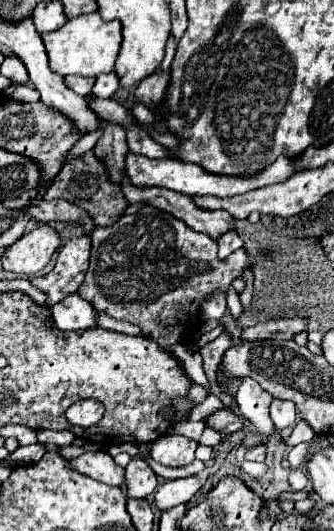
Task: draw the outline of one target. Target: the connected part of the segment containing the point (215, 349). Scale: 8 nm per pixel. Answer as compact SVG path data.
M224 332L218 336L216 340L204 344L204 346L200 348L200 356L202 356L202 360L204 360L204 372L206 372L206 378L208 378L208 382L210 382L210 392L216 394L228 410L236 412L238 404L236 404L234 400L230 400L230 396L228 396L226 392L222 392L220 382L218 382L218 364L220 364L220 358L222 358L222 354L232 346L232 336L228 334L229 333Z

